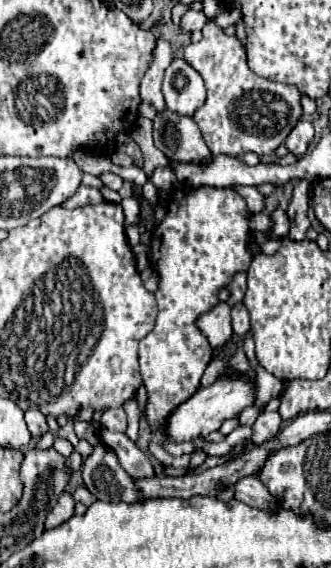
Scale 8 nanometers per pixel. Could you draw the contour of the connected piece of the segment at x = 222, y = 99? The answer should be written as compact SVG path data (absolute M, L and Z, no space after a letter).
M210 18L202 28L202 40L184 48L184 60L200 72L206 84L208 96L204 106L196 110L194 122L202 130L214 156L240 156L244 152L256 152L258 156L272 154L298 124L302 116L300 90L290 84L256 76L246 64L246 46L236 34L226 34L214 18Z

